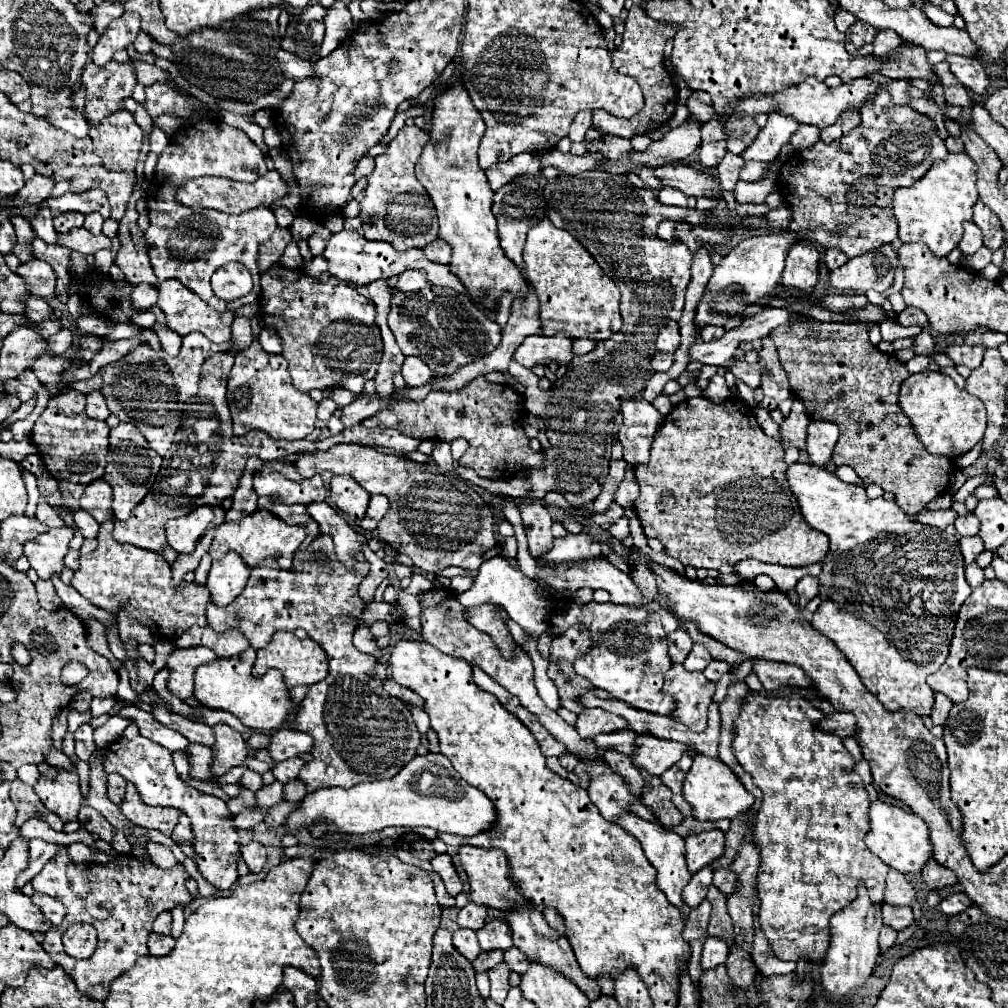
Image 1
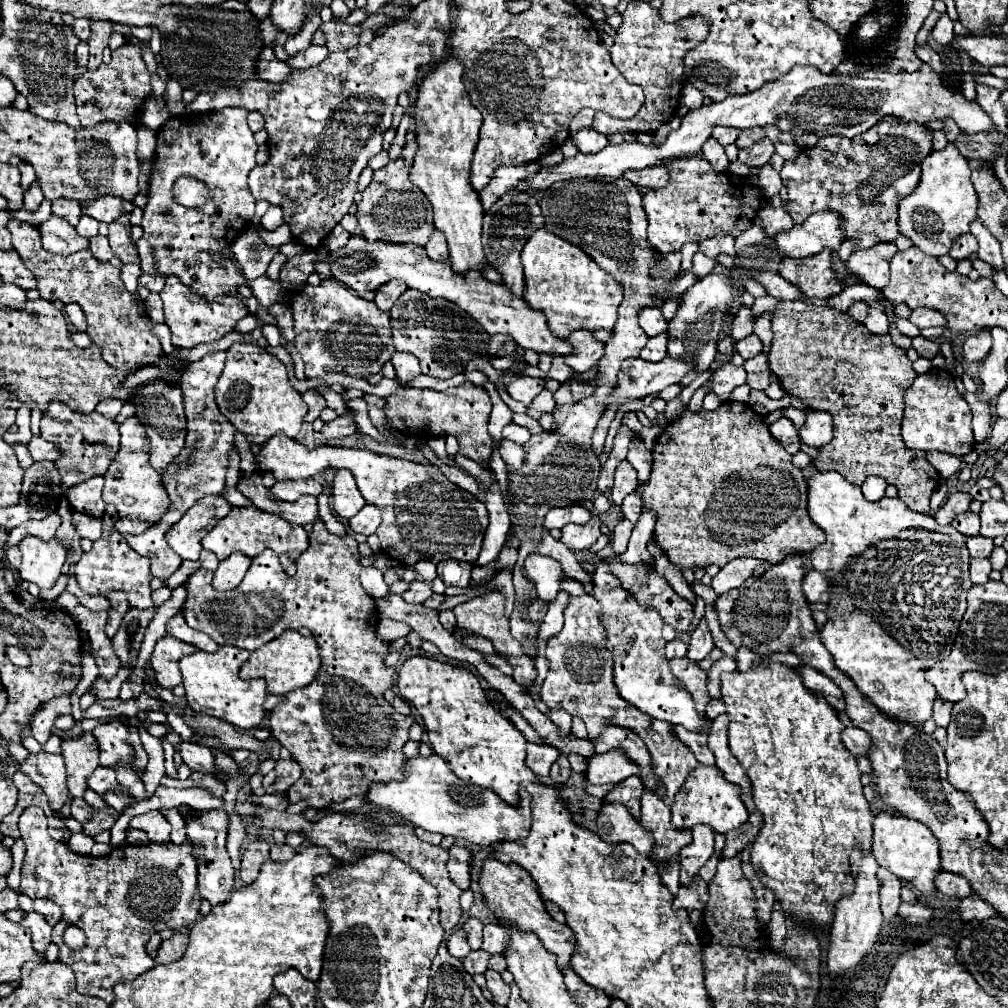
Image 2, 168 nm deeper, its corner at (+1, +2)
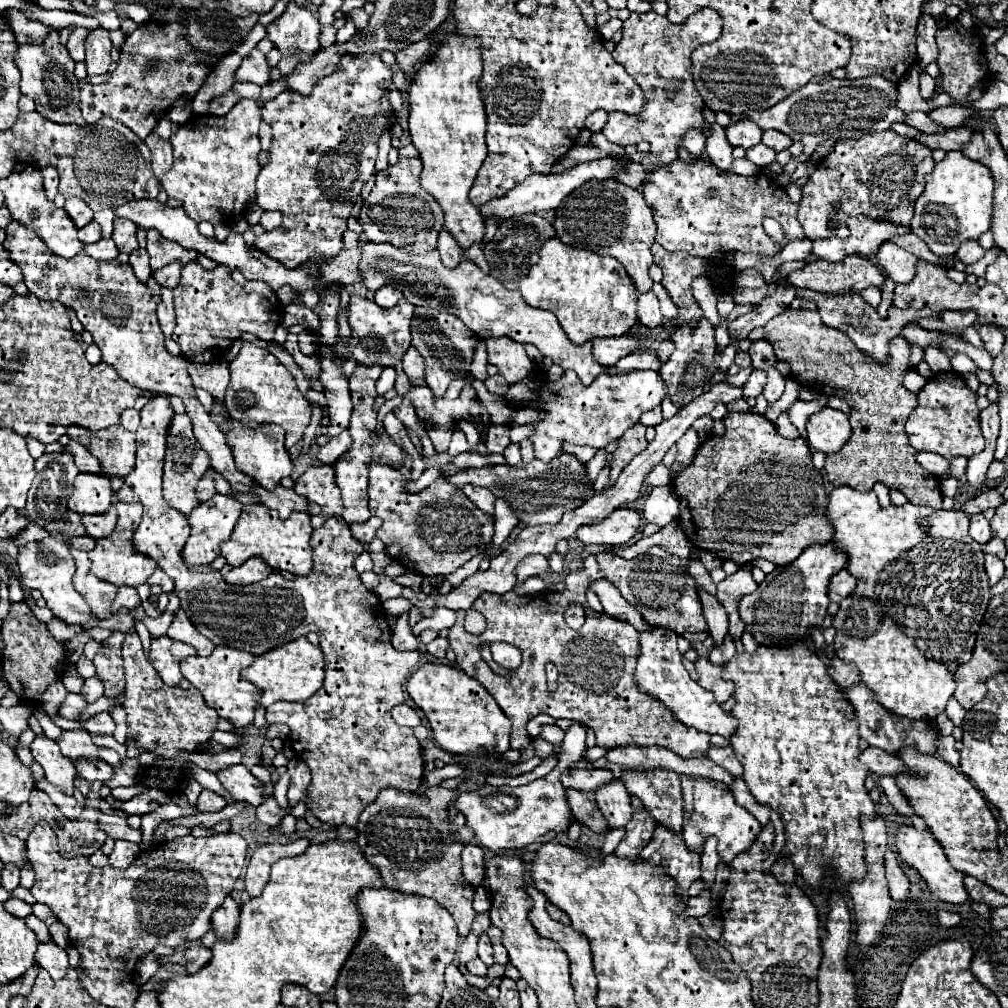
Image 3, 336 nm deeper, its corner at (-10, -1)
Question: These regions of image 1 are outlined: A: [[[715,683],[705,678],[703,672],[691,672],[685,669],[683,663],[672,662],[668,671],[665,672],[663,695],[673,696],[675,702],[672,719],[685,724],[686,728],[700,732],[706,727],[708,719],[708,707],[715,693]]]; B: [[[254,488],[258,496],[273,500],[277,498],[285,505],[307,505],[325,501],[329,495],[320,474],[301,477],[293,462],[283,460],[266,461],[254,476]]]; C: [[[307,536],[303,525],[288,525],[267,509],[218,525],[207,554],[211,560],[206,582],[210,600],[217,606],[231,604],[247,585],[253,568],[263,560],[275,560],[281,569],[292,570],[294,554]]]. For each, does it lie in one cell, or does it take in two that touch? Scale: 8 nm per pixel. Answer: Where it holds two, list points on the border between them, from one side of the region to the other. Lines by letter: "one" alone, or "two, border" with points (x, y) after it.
A: one
B: one
C: two, border (211, 560), (221, 558), (232, 550), (252, 569)

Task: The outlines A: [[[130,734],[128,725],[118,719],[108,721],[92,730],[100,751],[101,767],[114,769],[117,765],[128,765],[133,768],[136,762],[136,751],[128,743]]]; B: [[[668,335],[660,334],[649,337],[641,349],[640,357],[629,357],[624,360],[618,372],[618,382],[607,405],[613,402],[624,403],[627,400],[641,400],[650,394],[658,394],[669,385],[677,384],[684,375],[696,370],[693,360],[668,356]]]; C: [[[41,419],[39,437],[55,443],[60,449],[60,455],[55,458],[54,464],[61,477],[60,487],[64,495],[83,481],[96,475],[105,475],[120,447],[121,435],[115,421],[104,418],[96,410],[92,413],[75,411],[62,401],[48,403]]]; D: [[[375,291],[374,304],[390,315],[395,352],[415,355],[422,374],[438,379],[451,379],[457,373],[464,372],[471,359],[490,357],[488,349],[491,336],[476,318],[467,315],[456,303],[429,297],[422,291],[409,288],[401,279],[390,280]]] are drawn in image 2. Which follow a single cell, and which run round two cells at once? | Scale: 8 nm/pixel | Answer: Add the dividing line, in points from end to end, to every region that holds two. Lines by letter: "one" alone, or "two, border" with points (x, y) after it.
A: one
B: two, border (669, 356), (656, 361), (648, 361), (639, 357)
C: one
D: two, border (409, 288), (391, 305), (389, 311)

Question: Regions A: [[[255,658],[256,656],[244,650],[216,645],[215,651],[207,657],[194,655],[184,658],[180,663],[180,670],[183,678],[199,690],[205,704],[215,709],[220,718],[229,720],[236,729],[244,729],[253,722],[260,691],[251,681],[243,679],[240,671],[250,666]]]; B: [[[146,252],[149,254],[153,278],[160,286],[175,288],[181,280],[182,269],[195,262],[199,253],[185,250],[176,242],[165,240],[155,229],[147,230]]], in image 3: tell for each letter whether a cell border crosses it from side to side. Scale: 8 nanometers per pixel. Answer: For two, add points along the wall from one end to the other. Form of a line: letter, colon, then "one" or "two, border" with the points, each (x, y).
A: one
B: two, border (183, 266), (178, 261), (170, 261), (152, 271)

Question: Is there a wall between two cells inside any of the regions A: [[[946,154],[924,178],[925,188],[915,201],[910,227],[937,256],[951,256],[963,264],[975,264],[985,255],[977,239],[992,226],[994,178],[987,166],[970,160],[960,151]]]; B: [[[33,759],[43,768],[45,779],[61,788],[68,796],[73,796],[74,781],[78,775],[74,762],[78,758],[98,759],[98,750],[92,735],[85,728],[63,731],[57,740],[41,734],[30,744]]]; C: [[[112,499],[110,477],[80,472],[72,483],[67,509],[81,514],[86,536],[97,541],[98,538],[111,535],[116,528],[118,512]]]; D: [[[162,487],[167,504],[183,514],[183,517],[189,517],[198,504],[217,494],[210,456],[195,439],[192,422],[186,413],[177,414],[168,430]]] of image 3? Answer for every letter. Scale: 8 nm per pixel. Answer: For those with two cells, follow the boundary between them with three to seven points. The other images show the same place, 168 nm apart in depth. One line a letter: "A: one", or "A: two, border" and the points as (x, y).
A: two, border (976, 241), (964, 240), (954, 252), (954, 256)
B: two, border (56, 740), (60, 751), (73, 763)
C: two, border (112, 504), (100, 513), (84, 515), (82, 517)
D: two, border (210, 467), (197, 482), (197, 496), (200, 502)

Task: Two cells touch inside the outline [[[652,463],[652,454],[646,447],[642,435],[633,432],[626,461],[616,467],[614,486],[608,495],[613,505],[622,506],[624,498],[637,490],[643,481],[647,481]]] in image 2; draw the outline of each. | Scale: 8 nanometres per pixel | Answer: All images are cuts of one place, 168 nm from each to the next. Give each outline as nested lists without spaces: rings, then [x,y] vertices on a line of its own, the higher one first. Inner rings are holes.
[[[633,432],[626,461],[630,462],[630,465],[636,470],[640,485],[643,481],[647,481],[651,473],[653,458],[640,433]]]
[[[621,462],[616,467],[614,486],[608,495],[609,499],[613,505],[620,507],[624,498],[637,490],[639,486],[636,470],[633,469],[630,462]]]

